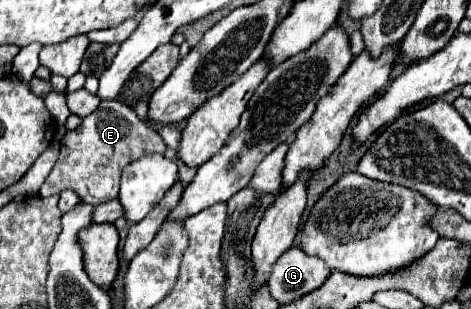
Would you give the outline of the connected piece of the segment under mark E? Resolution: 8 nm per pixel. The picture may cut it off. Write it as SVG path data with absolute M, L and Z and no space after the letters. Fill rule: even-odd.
M103 100L89 116L83 118L81 126L73 132L67 132L61 140L61 154L47 176L45 184L41 186L41 196L53 196L67 188L75 190L83 202L101 204L117 198L119 192L119 174L121 168L145 154L165 152L163 138L147 128L139 118L137 112L119 100Z

